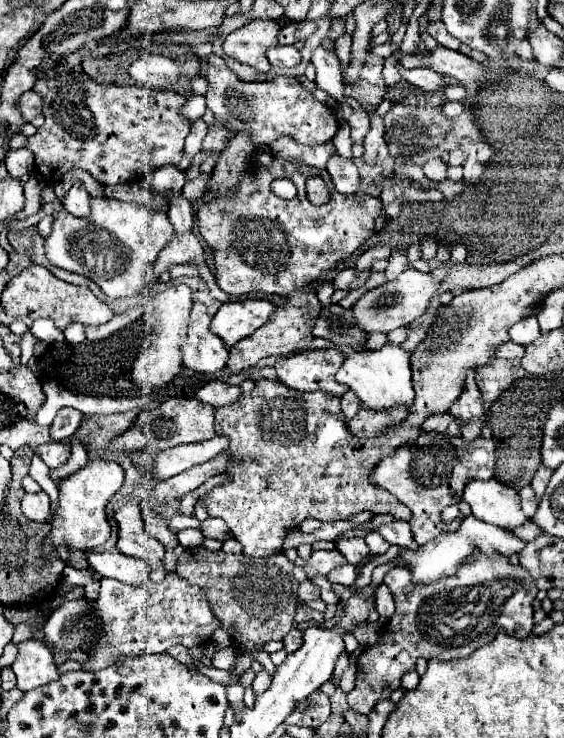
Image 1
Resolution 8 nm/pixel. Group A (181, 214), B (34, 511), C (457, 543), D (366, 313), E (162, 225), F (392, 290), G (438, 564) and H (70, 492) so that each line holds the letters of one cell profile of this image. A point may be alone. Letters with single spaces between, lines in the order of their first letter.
A
B
C G
D F
E
H

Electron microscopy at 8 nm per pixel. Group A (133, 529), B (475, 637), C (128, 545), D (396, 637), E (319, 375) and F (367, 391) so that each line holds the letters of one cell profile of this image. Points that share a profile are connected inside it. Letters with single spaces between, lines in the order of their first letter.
A C
B D
E
F

